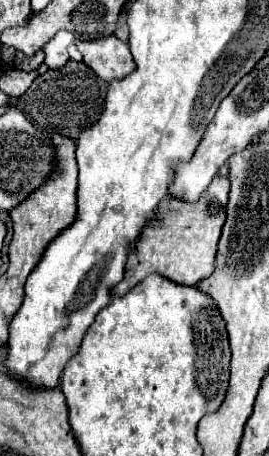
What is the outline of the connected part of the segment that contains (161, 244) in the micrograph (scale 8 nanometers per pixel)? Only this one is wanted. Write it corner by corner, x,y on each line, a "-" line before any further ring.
215,176
207,190
201,194
197,202
181,202
175,198
167,198
157,206
157,214
151,222
147,222
145,230
139,234
139,242
133,244
131,254
125,264
125,278
111,288
111,296
121,296
129,292
139,280
143,280
153,270
165,276
175,284
195,286
203,278
211,274
217,242
221,236
221,228
225,224
225,206
229,194
229,180
223,176

